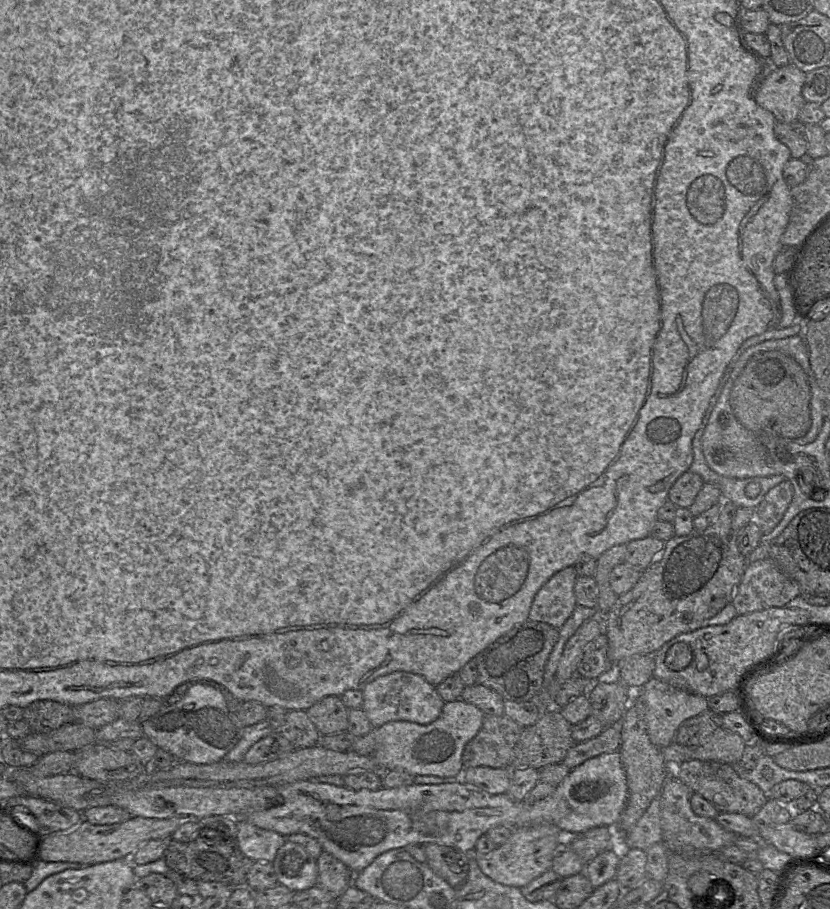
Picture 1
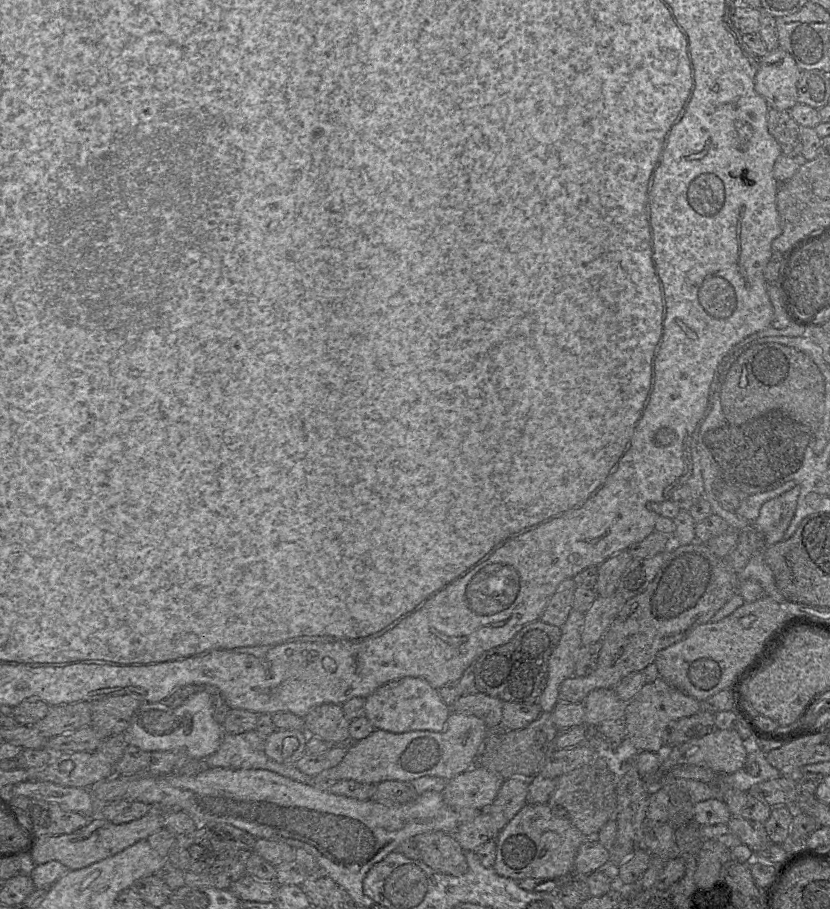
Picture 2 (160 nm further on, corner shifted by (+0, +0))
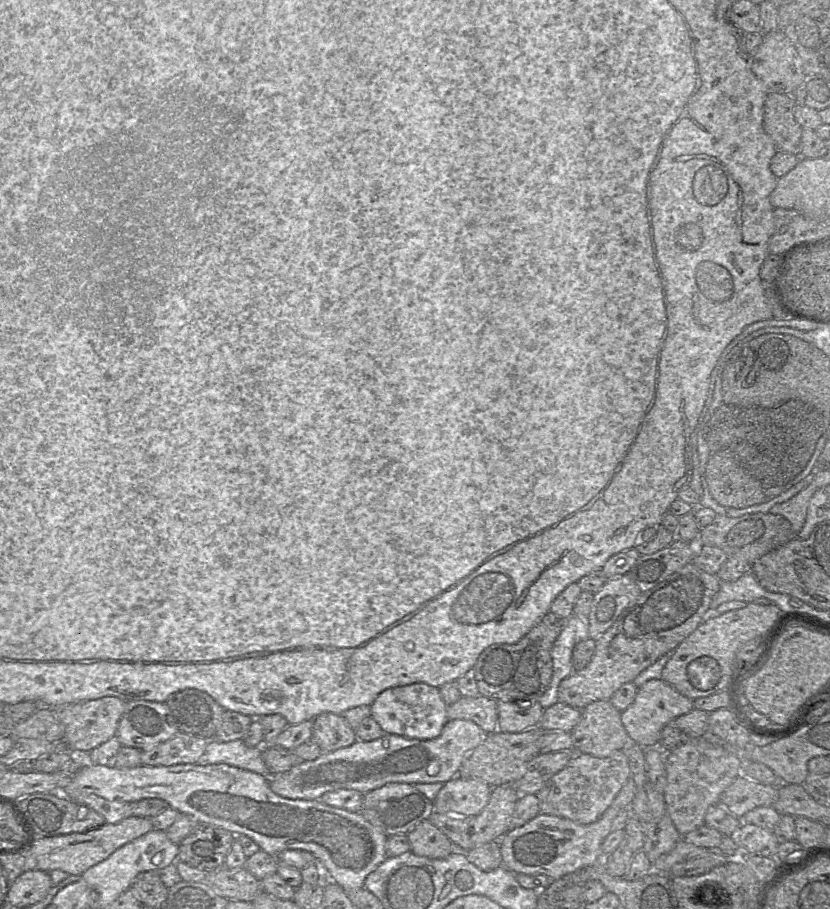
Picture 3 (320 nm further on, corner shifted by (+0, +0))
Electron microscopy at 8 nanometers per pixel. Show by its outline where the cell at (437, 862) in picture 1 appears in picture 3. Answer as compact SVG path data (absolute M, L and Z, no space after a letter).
M429 819L419 822L408 836L411 852L430 859L444 859L453 853L452 841Z

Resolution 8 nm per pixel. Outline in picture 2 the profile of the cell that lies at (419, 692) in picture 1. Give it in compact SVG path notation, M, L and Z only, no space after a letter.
M407 676L387 682L367 696L364 715L369 719L375 729L403 733L415 730L445 731L445 724L450 713L450 707L442 700L438 689L433 688L424 678Z

